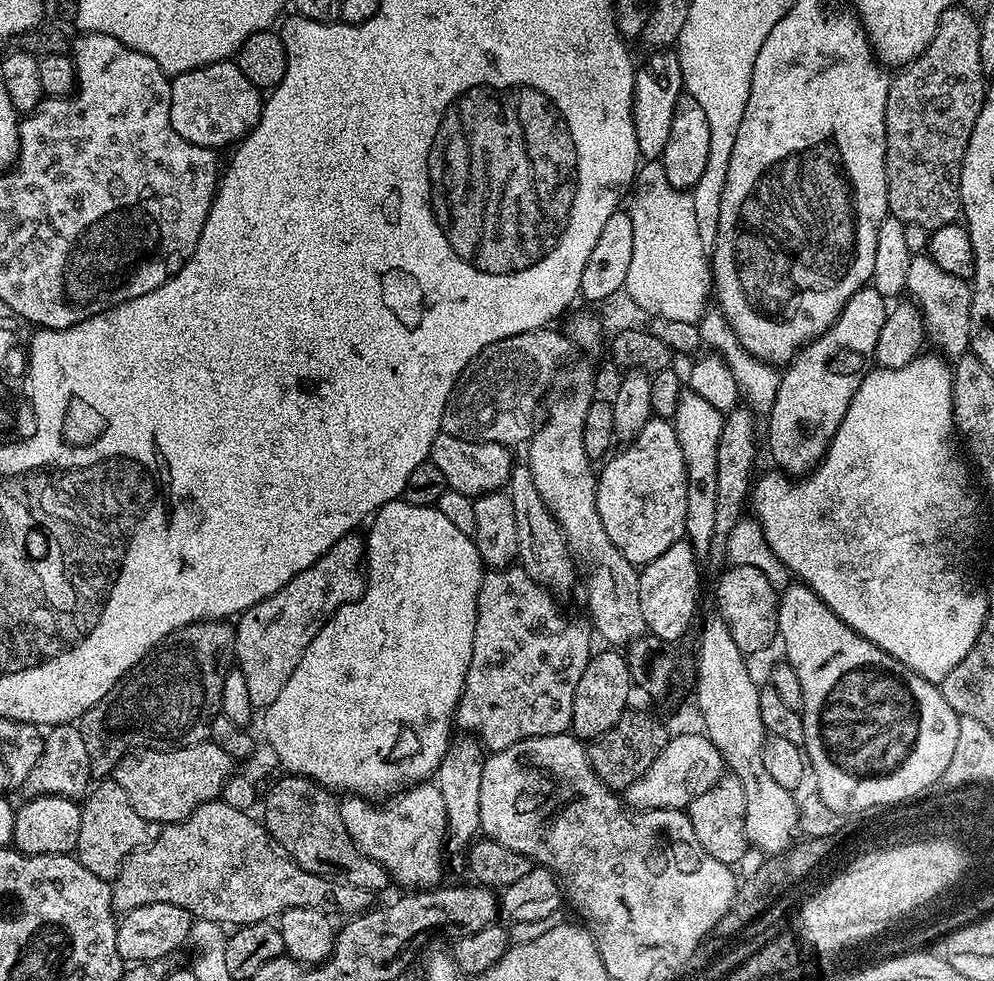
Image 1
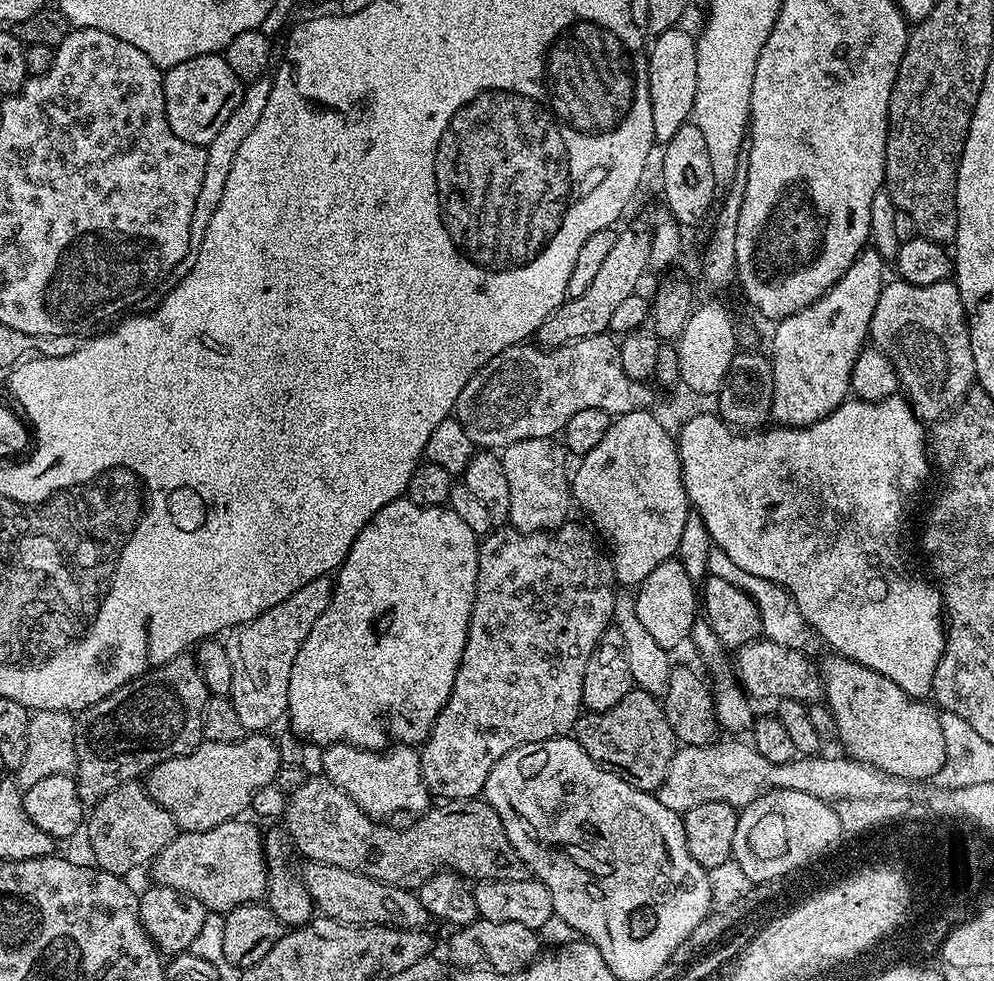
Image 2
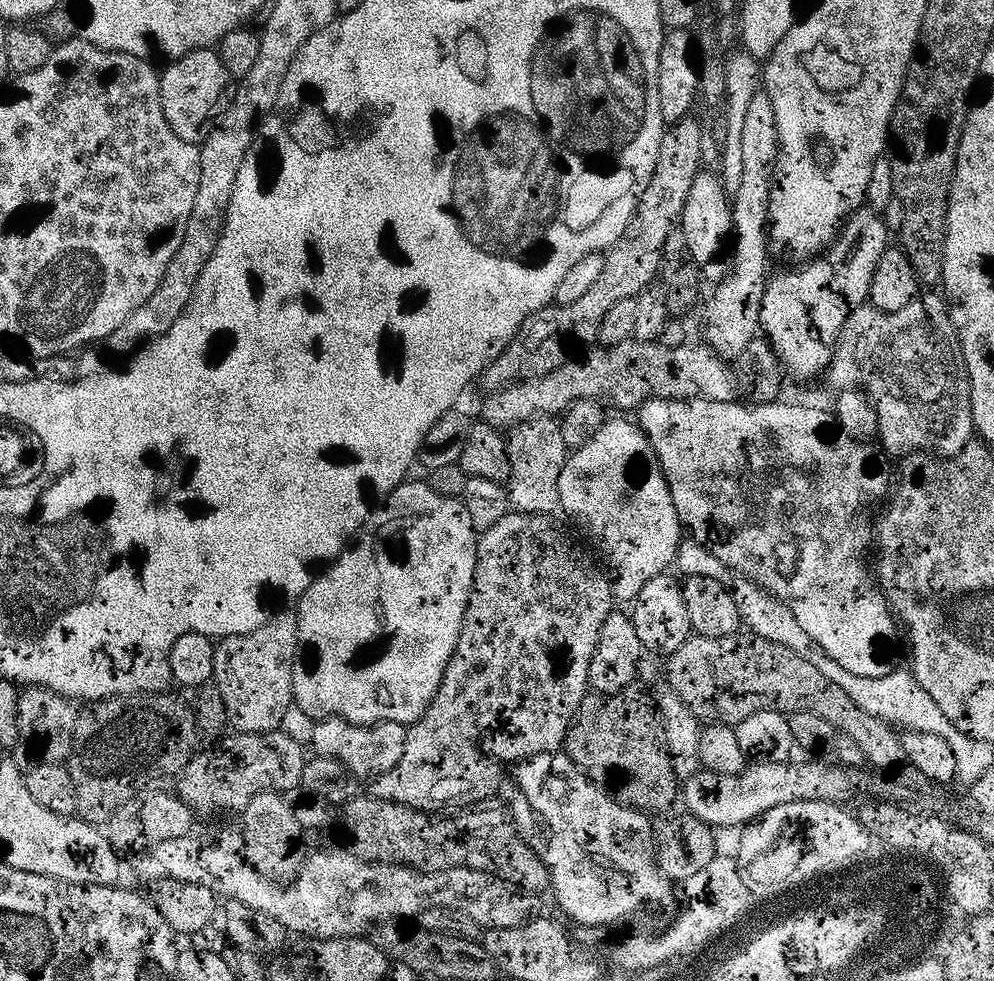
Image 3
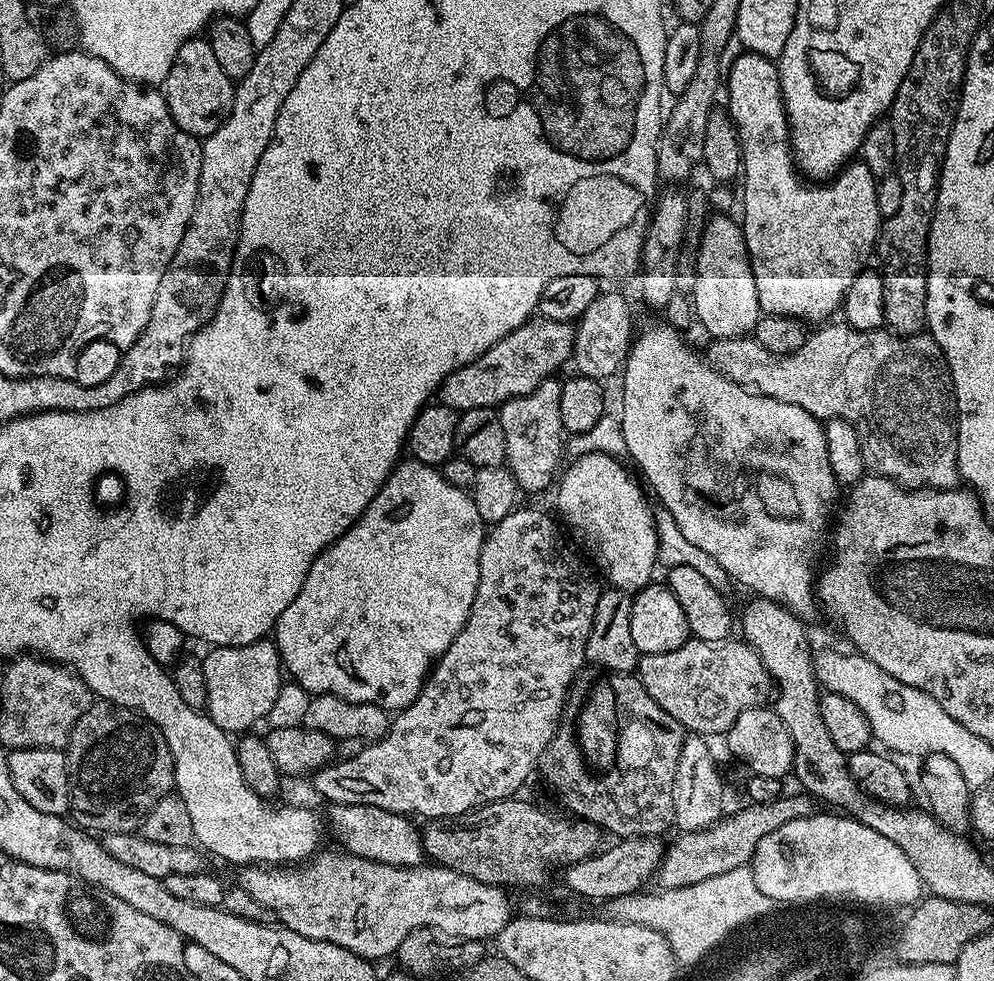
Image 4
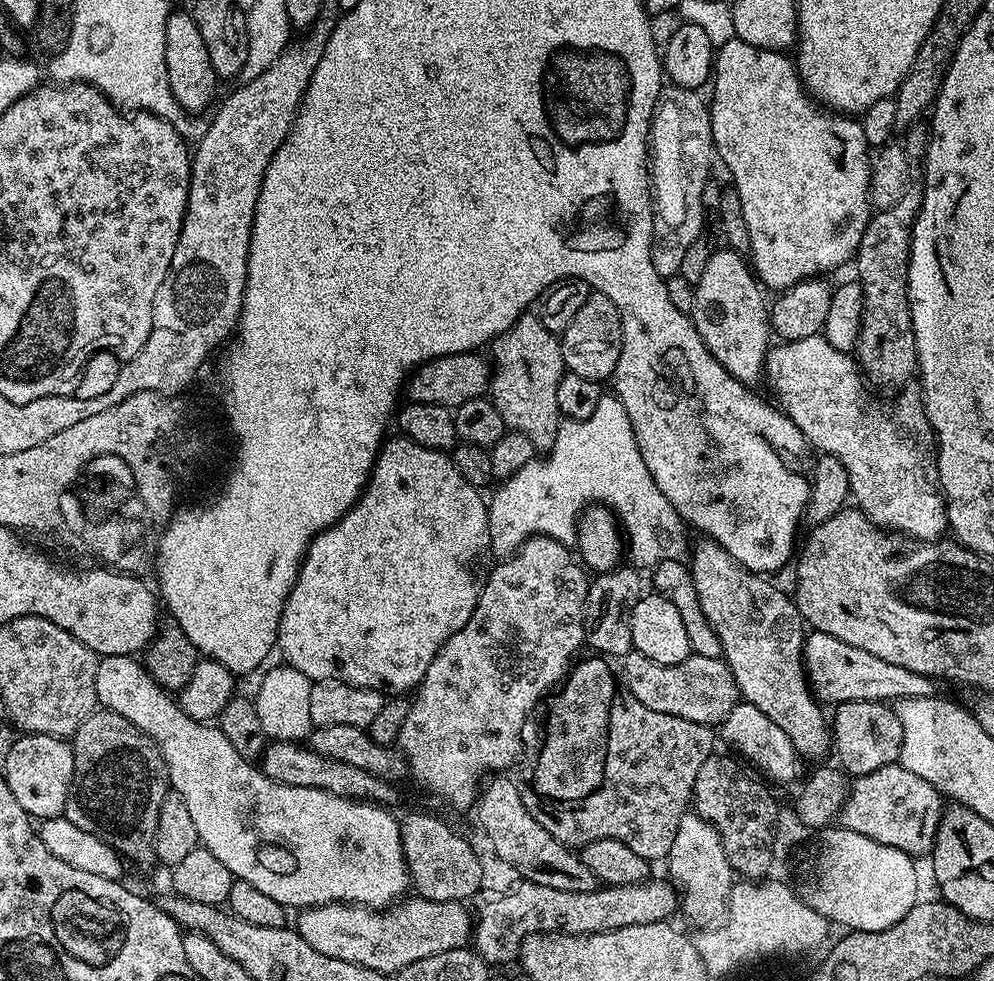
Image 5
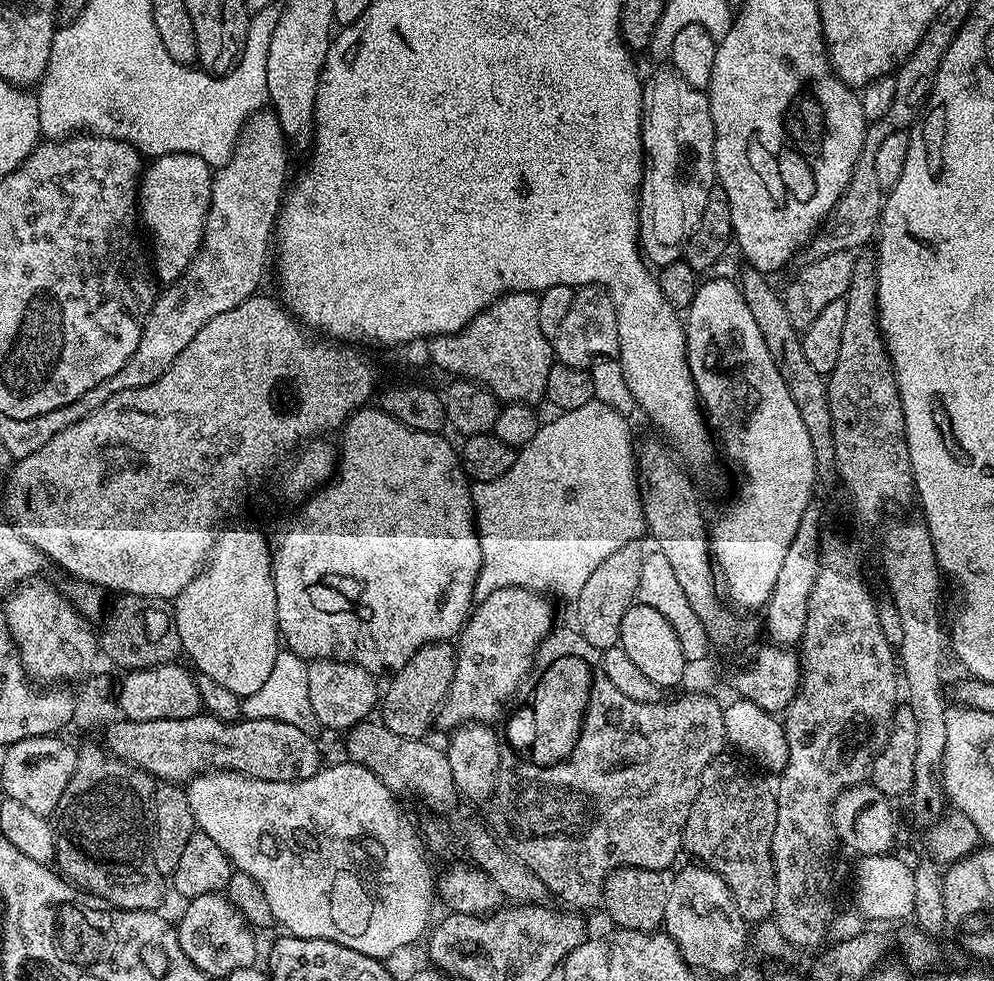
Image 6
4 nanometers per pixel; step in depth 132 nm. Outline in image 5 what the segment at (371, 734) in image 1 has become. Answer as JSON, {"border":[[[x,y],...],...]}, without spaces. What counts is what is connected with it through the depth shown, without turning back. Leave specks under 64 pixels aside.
{"border":[[[403,434],[385,439],[376,455],[376,464],[368,478],[368,486],[364,489],[357,504],[342,517],[338,523],[319,532],[310,542],[307,554],[300,565],[300,573],[290,590],[288,600],[282,610],[278,652],[294,670],[302,670],[306,678],[311,680],[340,680],[350,686],[359,688],[378,688],[385,694],[408,694],[424,681],[430,662],[438,654],[438,650],[466,622],[470,622],[470,614],[474,614],[474,606],[478,606],[478,598],[488,580],[490,563],[490,530],[488,529],[488,506],[481,489],[475,488],[462,474],[458,474],[458,466],[454,466],[448,452],[430,450],[426,446],[418,446],[418,442],[408,439]]]}

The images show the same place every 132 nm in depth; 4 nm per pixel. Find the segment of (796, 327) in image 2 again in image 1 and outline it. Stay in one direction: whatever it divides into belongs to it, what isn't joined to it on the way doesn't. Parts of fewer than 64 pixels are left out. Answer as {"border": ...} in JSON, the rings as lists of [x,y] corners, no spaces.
{"border":[[[870,286],[860,288],[852,295],[850,302],[846,302],[838,319],[818,339],[811,340],[806,347],[800,349],[783,369],[774,406],[768,412],[766,423],[768,423],[768,448],[772,451],[773,462],[776,463],[773,465],[789,477],[807,476],[828,452],[838,426],[846,418],[846,410],[858,386],[869,371],[870,361],[876,355],[878,334],[881,333],[882,322],[886,322],[890,311],[889,305],[884,304],[887,304],[886,297],[878,294],[878,290]]]}

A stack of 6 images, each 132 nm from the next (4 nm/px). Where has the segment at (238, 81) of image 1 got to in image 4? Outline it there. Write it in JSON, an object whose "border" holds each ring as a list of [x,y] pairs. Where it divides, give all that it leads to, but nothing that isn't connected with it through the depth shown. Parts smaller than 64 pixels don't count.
{"border":[[[193,38],[181,46],[170,66],[170,74],[166,74],[162,91],[174,122],[178,122],[178,126],[186,130],[186,134],[197,138],[214,134],[214,130],[222,126],[222,122],[230,114],[236,93],[233,80],[214,59],[214,50],[210,50],[207,39],[204,38]]]}

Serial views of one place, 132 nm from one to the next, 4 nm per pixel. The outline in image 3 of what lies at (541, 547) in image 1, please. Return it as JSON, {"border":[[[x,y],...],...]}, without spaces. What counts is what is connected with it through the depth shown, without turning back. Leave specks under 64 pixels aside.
{"border":[[[537,416],[531,420],[523,420],[507,433],[506,439],[510,458],[510,478],[506,487],[511,507],[517,512],[530,514],[555,513],[560,508],[558,474],[562,474],[562,466],[570,451],[564,445],[559,419]]]}

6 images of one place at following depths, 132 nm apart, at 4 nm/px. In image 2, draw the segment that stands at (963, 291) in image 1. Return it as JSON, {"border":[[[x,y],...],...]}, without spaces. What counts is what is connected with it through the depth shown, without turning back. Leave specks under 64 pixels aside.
{"border":[[[899,278],[889,279],[880,292],[878,306],[874,306],[874,316],[868,330],[871,343],[892,359],[903,395],[921,421],[935,422],[944,419],[956,409],[957,404],[962,403],[969,388],[973,387],[976,367],[974,354],[970,350],[968,318],[962,294],[951,279],[934,282],[934,286],[914,286]]]}

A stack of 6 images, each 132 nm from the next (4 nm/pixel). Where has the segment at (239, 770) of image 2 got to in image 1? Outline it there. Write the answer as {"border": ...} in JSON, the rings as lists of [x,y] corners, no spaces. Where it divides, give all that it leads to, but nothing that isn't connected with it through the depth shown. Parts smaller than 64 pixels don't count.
{"border":[[[211,742],[185,748],[145,748],[123,756],[114,779],[130,798],[134,810],[157,826],[184,820],[198,806],[217,799],[234,775],[234,761],[222,746]]]}

